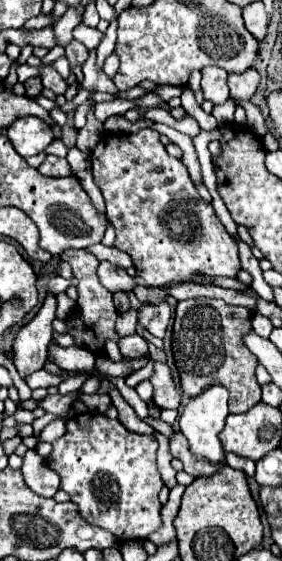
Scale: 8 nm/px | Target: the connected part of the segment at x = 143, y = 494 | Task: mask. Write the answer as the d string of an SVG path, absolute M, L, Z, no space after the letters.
M84 412L66 422L66 434L54 440L54 448L48 456L48 466L62 478L60 488L72 496L72 502L78 504L82 518L88 524L110 530L120 542L124 540L144 540L154 530L160 528L160 508L158 492L164 486L160 472L156 468L156 450L158 442L154 436L142 436L126 430L120 420L110 420L106 414Z

